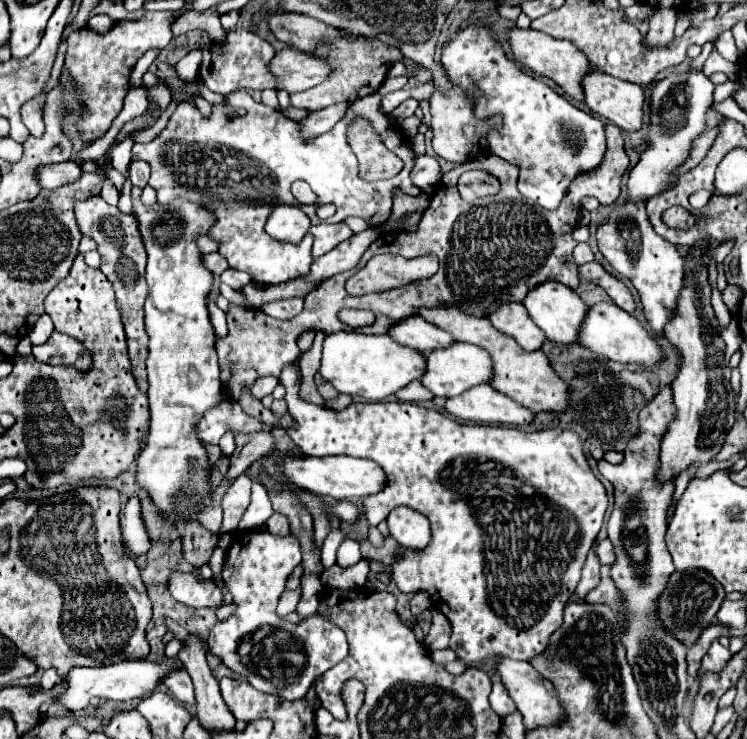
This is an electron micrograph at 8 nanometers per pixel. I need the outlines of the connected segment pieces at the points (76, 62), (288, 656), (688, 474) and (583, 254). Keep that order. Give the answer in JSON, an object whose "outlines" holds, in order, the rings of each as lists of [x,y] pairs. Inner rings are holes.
{"outlines":[[[[147,11],[139,19],[123,19],[113,25],[107,33],[95,33],[91,29],[73,31],[67,37],[65,51],[65,69],[77,89],[77,99],[83,103],[81,119],[77,121],[77,129],[81,133],[83,143],[97,141],[99,135],[111,127],[113,119],[119,115],[123,107],[123,99],[129,91],[129,75],[137,63],[137,59],[151,47],[167,47],[171,43],[171,25],[181,17],[181,11]]],[[[259,529],[239,531],[233,537],[233,543],[227,551],[227,559],[225,559],[223,573],[221,573],[223,583],[231,591],[233,603],[237,605],[237,609],[229,619],[217,623],[207,637],[209,653],[219,657],[225,667],[229,667],[231,671],[235,671],[237,675],[243,675],[243,677],[251,675],[251,685],[255,689],[269,693],[269,695],[279,695],[289,701],[303,699],[307,695],[307,691],[311,689],[311,683],[315,681],[315,677],[323,675],[327,669],[337,665],[347,655],[345,633],[335,623],[329,623],[329,619],[325,619],[325,615],[313,615],[299,623],[289,623],[277,615],[277,603],[285,591],[287,577],[299,563],[301,563],[301,547],[293,535],[279,537],[279,535],[271,535],[267,531],[259,533]]],[[[689,467],[683,475],[679,475],[679,477],[677,477],[677,481],[675,481],[675,493],[673,493],[673,499],[675,499],[675,501],[679,501],[679,499],[681,499],[681,495],[683,495],[683,491],[687,489],[687,485],[689,485],[691,477],[693,477],[693,469],[691,469],[691,467]]],[[[580,242],[573,251],[573,257],[578,265],[591,262],[595,259],[589,245],[585,242]]]]}

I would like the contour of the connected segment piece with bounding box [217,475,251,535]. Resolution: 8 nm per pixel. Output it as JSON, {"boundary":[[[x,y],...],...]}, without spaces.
{"boundary":[[[239,477],[229,491],[223,497],[223,523],[221,529],[217,531],[217,535],[225,535],[233,529],[237,529],[237,523],[241,521],[245,509],[251,503],[251,479],[249,477]]]}

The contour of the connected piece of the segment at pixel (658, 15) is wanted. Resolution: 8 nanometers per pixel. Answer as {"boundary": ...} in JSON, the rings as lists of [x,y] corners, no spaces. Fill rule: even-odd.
{"boundary":[[[657,9],[651,23],[649,23],[649,33],[647,33],[647,39],[645,39],[649,43],[649,47],[667,45],[673,39],[675,21],[677,21],[677,11]]]}

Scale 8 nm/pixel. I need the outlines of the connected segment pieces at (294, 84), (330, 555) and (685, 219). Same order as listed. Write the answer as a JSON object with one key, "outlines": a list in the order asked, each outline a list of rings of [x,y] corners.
{"outlines":[[[[287,47],[275,53],[269,71],[277,79],[277,89],[297,93],[321,83],[329,75],[329,63],[321,57],[303,55],[303,51]]],[[[333,529],[333,531],[327,535],[327,539],[325,539],[323,547],[321,547],[323,567],[335,565],[335,553],[337,553],[341,541],[343,541],[343,539],[349,539],[349,537],[353,537],[353,535],[351,535],[351,533],[345,533],[343,529]]],[[[671,207],[665,211],[665,217],[663,221],[669,225],[669,227],[675,227],[675,229],[689,229],[689,227],[695,227],[699,223],[697,217],[689,215],[685,209],[681,207]]]]}

